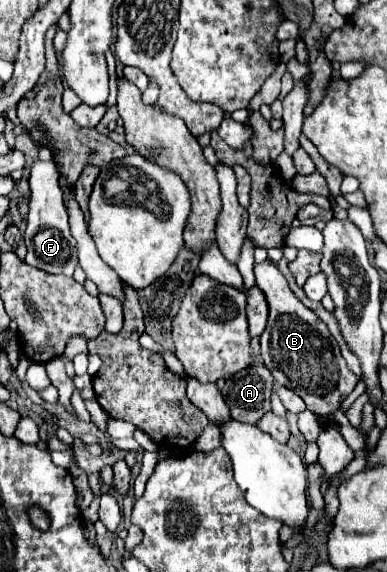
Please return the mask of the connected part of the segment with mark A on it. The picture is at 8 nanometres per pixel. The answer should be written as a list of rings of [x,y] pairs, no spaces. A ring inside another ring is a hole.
[[[257,361],[227,379],[221,393],[233,419],[255,425],[267,411],[271,411],[273,375],[261,361]]]

